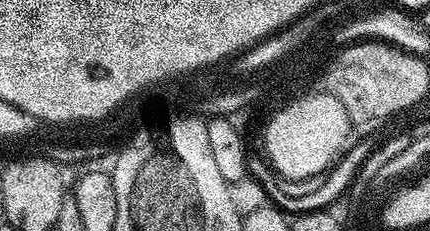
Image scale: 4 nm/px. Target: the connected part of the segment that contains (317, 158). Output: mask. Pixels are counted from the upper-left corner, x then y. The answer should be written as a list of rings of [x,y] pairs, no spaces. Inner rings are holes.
[[[314,97],[287,108],[278,116],[270,129],[268,163],[279,177],[292,181],[321,177],[339,159],[338,144],[346,133],[346,116],[342,108],[329,97]]]

